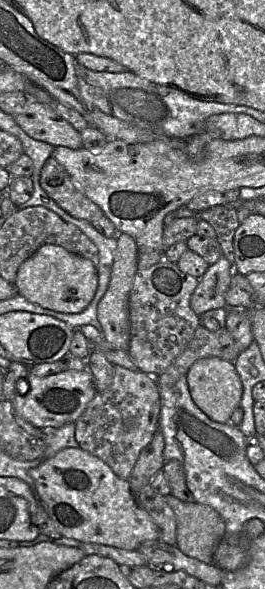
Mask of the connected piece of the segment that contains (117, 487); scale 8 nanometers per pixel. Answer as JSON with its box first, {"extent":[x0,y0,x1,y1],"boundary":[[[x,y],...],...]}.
{"extent":[29,448,159,550],"boundary":[[[65,448],[29,470],[41,505],[64,537],[84,543],[137,550],[147,541],[159,540],[159,530],[139,505],[129,481],[119,478],[98,457],[78,448]]]}

